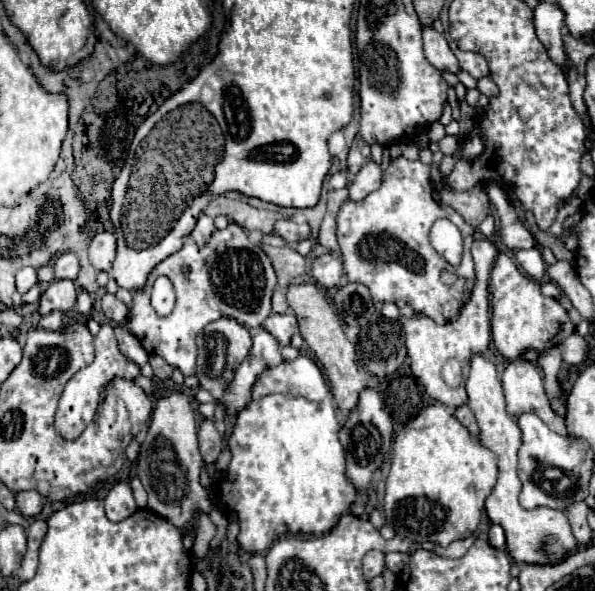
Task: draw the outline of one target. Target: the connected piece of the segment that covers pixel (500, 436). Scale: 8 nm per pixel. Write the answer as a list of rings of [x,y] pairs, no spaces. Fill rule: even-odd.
[[[474,355],[470,363],[470,375],[466,381],[468,407],[474,411],[480,425],[480,443],[496,455],[498,461],[498,483],[492,495],[486,499],[486,513],[492,523],[500,525],[506,535],[506,549],[518,565],[554,565],[564,561],[568,555],[578,551],[578,541],[570,531],[568,517],[558,509],[536,507],[522,509],[520,505],[520,477],[518,477],[518,449],[522,443],[522,431],[510,415],[506,415],[506,403],[502,385],[496,373],[496,365],[484,355]]]

